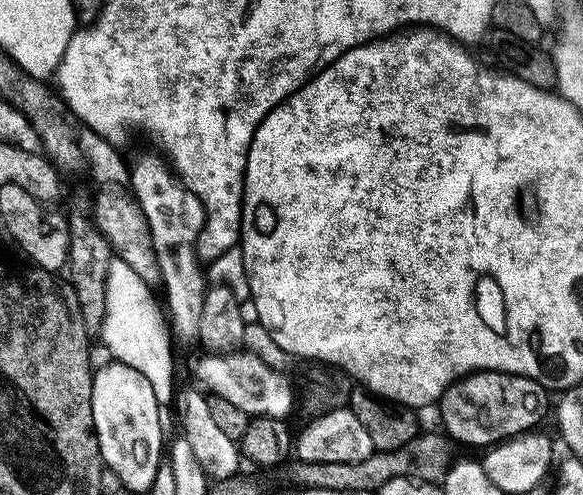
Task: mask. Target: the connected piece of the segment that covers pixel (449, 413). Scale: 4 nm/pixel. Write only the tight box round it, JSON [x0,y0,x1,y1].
[437,370,549,448]

